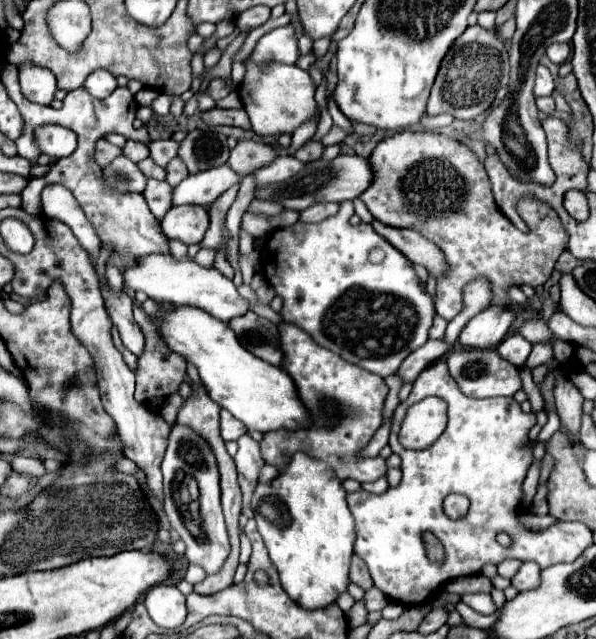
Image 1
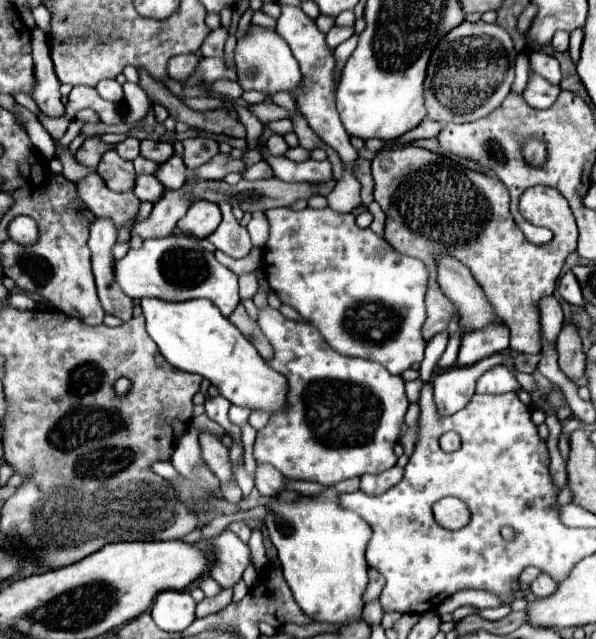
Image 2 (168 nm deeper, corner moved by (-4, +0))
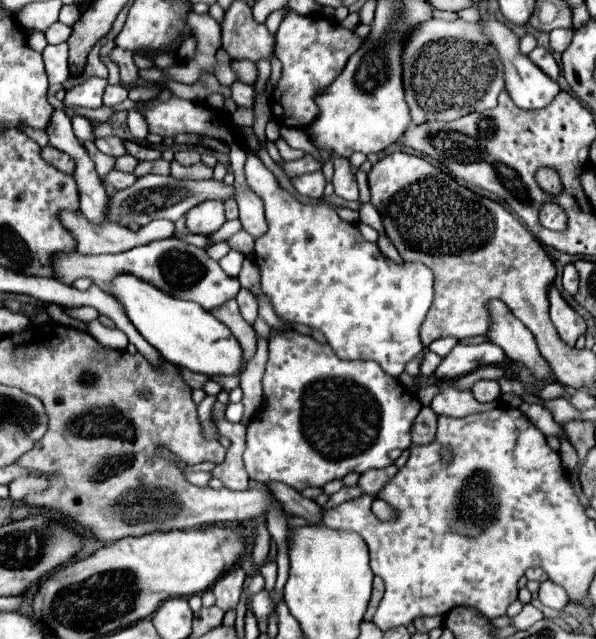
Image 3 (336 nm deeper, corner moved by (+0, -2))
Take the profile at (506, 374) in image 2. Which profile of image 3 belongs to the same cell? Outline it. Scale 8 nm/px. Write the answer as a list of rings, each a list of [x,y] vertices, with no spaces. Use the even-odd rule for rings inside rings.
[[[479,380],[479,382],[473,384],[471,392],[473,392],[477,402],[493,402],[493,400],[499,398],[501,388],[495,380]]]

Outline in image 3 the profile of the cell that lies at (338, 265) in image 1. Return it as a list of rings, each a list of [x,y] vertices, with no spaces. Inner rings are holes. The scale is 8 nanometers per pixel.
[[[253,154],[247,156],[247,162],[245,162],[245,176],[247,176],[249,188],[263,200],[263,204],[265,204],[265,216],[267,216],[267,222],[269,222],[269,230],[267,230],[261,238],[255,240],[255,264],[261,268],[261,288],[263,288],[265,296],[269,298],[269,302],[271,302],[275,314],[277,314],[279,318],[291,322],[291,324],[307,324],[307,326],[311,326],[311,328],[321,330],[321,332],[325,334],[329,346],[335,350],[335,354],[337,354],[339,358],[343,358],[343,360],[375,360],[375,362],[379,362],[379,366],[383,368],[385,374],[397,378],[397,376],[403,372],[405,364],[407,364],[415,354],[419,354],[419,352],[423,350],[423,344],[421,344],[421,340],[419,340],[419,328],[421,328],[421,324],[423,324],[423,320],[425,320],[427,310],[429,310],[431,304],[433,304],[433,272],[431,272],[429,268],[425,268],[423,264],[409,264],[409,262],[407,262],[407,264],[399,266],[399,264],[387,260],[387,258],[381,254],[381,250],[379,250],[377,244],[371,244],[371,242],[363,240],[359,228],[357,228],[355,224],[351,224],[351,222],[341,220],[341,218],[337,216],[337,212],[335,212],[331,206],[327,206],[325,202],[311,202],[311,204],[299,202],[291,192],[287,192],[285,188],[281,188],[279,182],[277,182],[277,178],[275,178],[275,176],[267,170],[267,166],[265,166],[257,156],[253,156]]]

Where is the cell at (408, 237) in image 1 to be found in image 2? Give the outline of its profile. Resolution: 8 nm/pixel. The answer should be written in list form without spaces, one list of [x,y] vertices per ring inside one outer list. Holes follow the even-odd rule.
[[[439,254],[437,260],[437,276],[443,294],[457,306],[461,326],[481,328],[489,322],[497,322],[499,318],[493,314],[489,302],[481,294],[481,288],[473,280],[469,268],[465,268],[457,258],[449,254]]]

